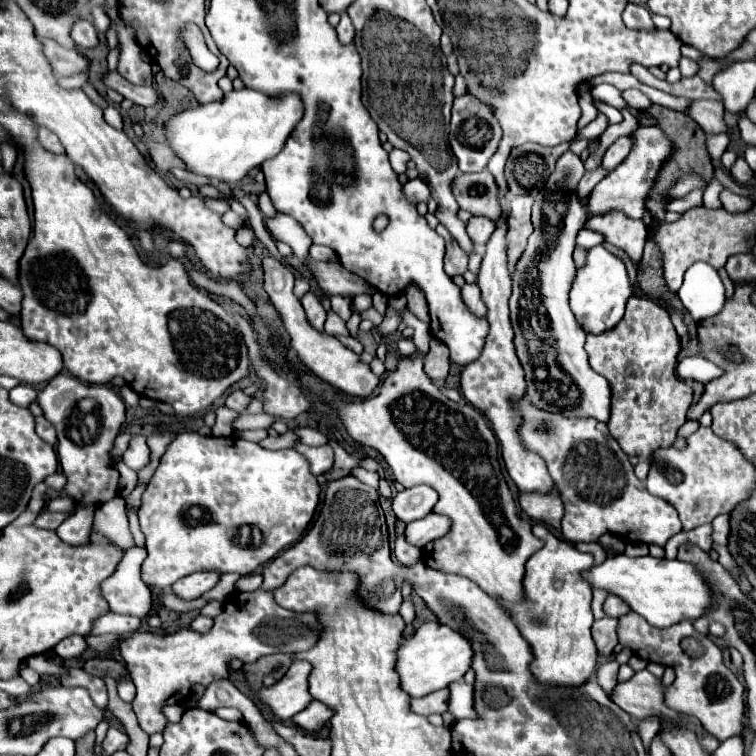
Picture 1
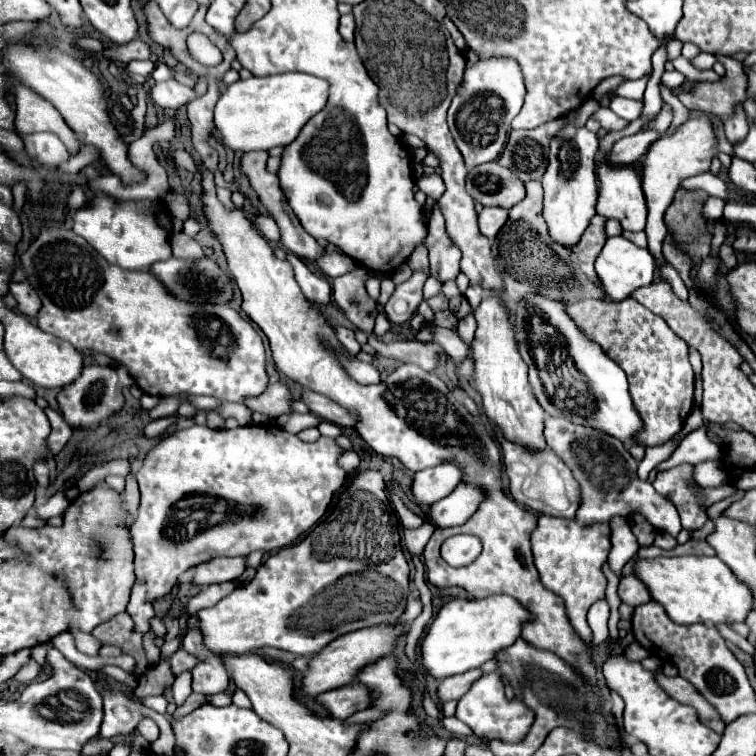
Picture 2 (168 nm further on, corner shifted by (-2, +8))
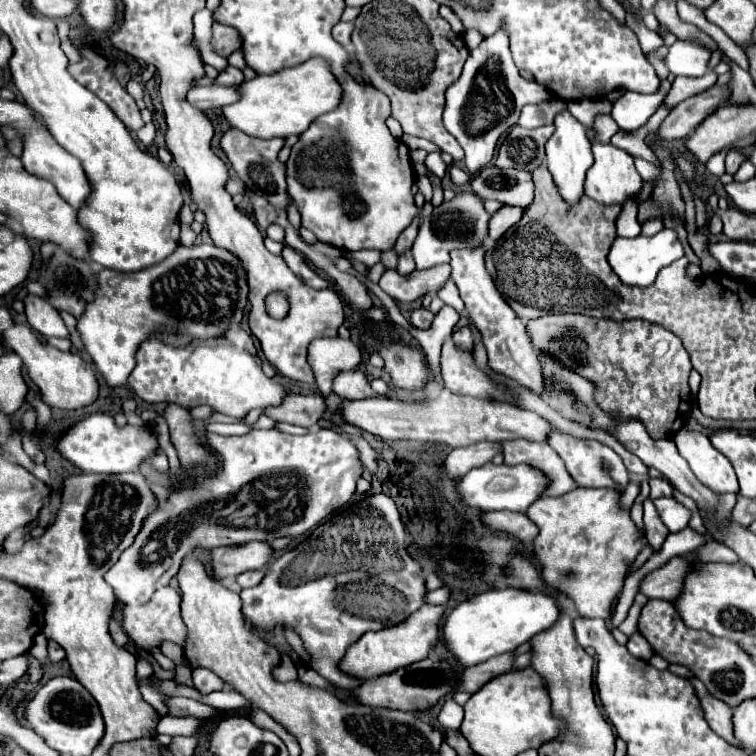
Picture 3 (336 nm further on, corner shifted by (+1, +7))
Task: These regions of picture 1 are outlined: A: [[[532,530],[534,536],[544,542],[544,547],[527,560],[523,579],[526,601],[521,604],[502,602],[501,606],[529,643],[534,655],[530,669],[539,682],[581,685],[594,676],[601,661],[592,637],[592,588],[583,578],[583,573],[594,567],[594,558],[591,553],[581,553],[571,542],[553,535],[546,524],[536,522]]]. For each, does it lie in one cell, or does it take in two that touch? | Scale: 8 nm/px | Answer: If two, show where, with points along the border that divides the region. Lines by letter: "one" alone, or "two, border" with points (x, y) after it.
A: one

